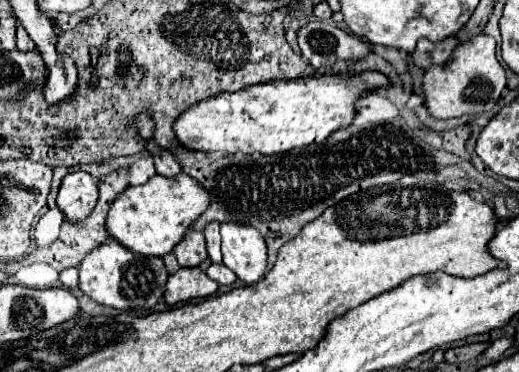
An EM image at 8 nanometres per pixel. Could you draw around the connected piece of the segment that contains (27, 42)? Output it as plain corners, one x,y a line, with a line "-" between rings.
21,25
17,27
17,49
21,49
21,51
31,51
31,49
35,49
33,39
27,35
27,31
25,31

